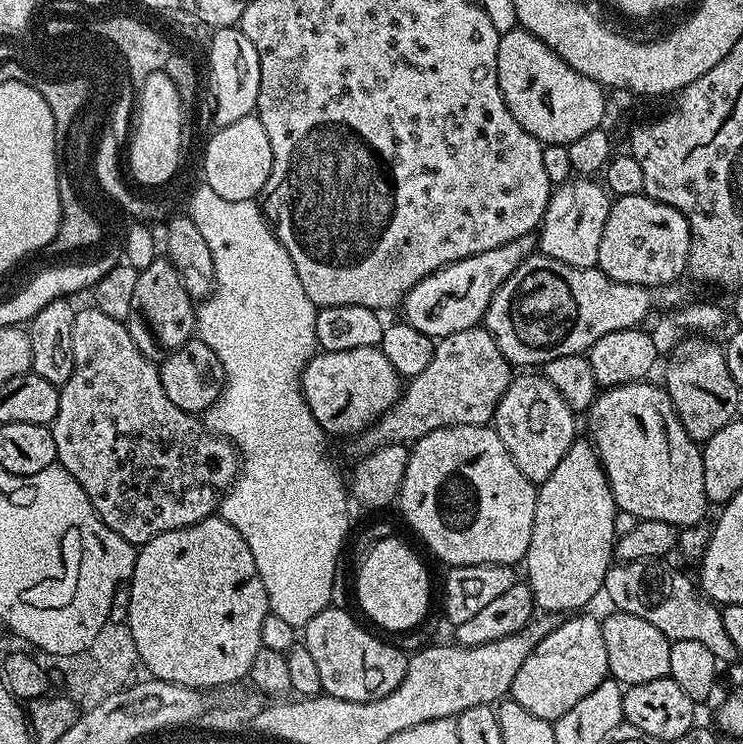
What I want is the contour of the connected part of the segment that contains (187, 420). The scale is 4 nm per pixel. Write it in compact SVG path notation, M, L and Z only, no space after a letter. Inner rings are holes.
M94 306L84 309L81 307L77 311L74 318L74 370L68 381L59 385L59 389L58 414L50 425L54 434L56 459L60 467L68 471L78 482L78 486L82 486L82 490L90 498L94 510L100 515L102 522L106 522L106 526L110 526L110 530L114 530L114 534L122 534L122 538L126 538L126 542L130 542L133 546L139 546L163 532L178 530L205 520L207 516L211 516L217 511L222 493L232 487L232 482L240 470L240 457L237 450L225 436L213 436L193 413L174 406L174 402L170 402L170 398L166 398L166 390L162 390L159 367L149 357L144 356L142 350L138 350L138 346L134 346L134 338L130 338L125 321L110 318Z

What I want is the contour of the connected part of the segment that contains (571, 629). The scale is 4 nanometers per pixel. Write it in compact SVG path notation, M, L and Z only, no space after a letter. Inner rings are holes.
M572 614L561 619L560 625L518 666L510 693L511 699L518 702L530 714L555 722L559 716L566 714L577 702L582 702L594 686L609 679L606 662L606 641L602 639L602 626L597 617Z

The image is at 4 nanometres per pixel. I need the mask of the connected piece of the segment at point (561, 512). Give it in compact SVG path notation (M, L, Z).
M578 438L570 446L570 450L566 450L566 454L562 458L562 462L558 462L557 468L554 470L554 474L550 474L550 478L546 478L543 484L539 485L536 494L536 509L534 510L534 530L530 534L530 546L528 547L528 555L524 557L522 564L523 567L528 567L528 576L526 576L526 582L532 587L532 593L534 594L534 602L537 609L544 614L572 614L580 608L583 604L588 604L596 595L601 595L604 579L608 573L609 568L614 563L614 545L617 541L617 536L614 534L614 518L616 517L618 509L614 498L612 497L612 491L608 485L608 479L604 473L604 467L600 464L600 456L596 453L595 448L587 439Z

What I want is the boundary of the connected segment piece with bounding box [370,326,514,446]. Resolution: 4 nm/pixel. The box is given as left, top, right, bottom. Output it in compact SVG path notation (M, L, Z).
M477 326L439 337L435 345L430 366L407 381L396 405L372 425L373 445L408 444L436 428L452 428L456 424L493 423L498 402L514 379L513 365L498 350L498 342L494 342L487 328Z

